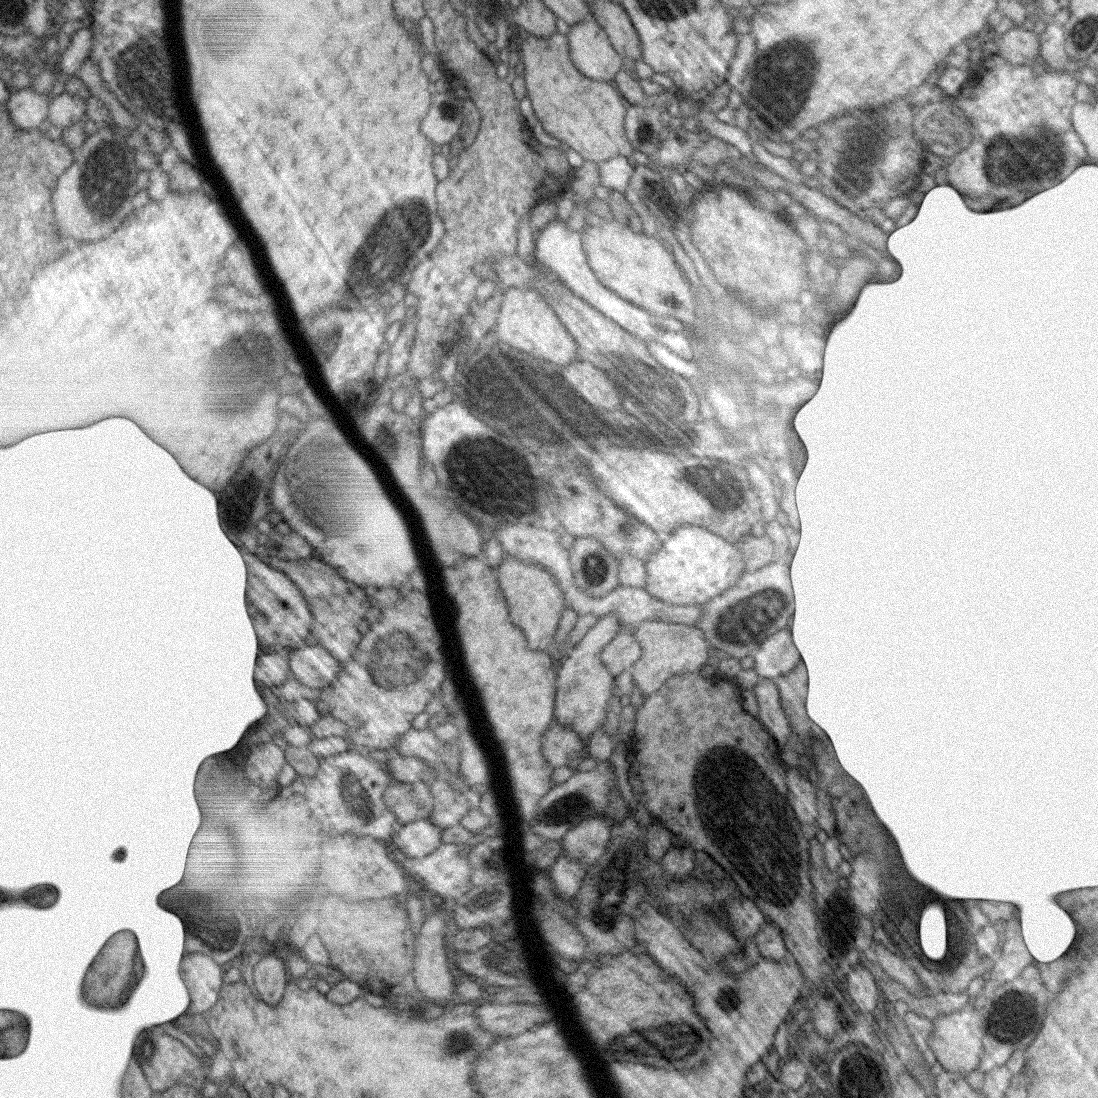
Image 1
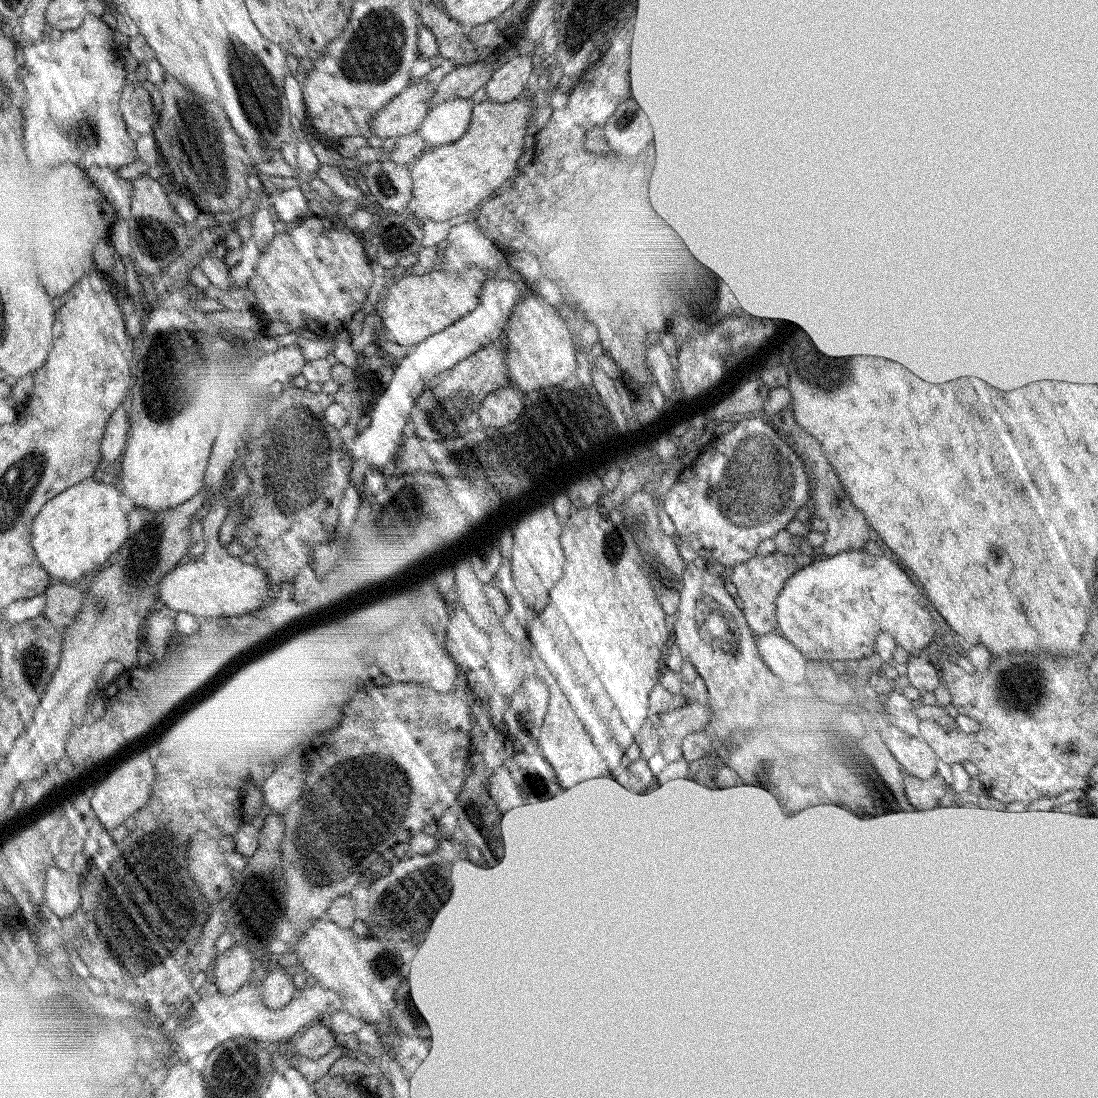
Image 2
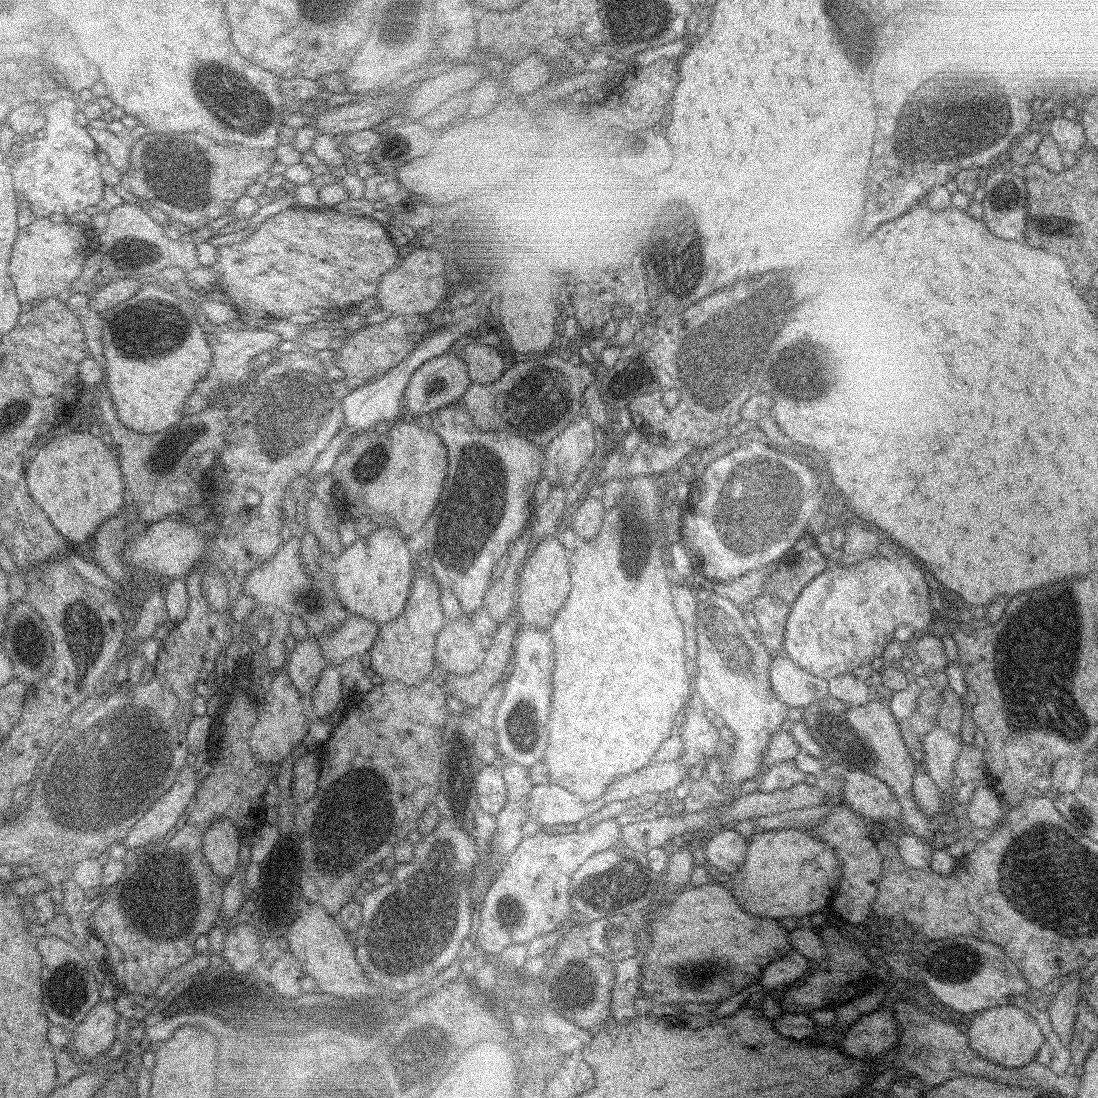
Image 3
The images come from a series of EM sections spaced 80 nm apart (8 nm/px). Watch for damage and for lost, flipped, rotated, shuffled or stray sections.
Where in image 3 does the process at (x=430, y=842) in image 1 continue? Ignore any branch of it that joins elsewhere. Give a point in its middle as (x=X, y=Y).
(x=726, y=850)

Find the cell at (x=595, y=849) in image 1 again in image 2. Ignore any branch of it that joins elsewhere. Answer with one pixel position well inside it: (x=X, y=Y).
(x=506, y=803)

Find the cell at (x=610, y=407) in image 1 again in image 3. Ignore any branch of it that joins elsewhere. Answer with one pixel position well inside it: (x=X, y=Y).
(x=486, y=365)

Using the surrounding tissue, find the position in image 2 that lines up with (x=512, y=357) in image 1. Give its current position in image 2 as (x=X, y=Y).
(x=567, y=396)

